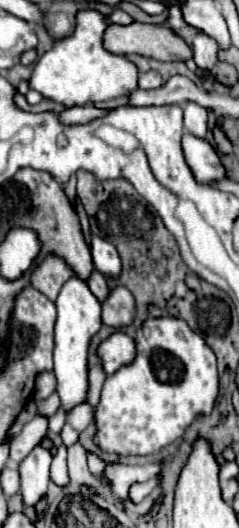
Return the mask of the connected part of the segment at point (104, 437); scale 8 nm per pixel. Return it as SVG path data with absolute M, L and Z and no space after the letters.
M163 316L163 318L147 318L139 328L137 336L137 358L131 366L123 366L115 374L111 374L103 386L101 402L97 408L97 434L95 444L103 452L113 452L119 456L127 454L153 454L173 444L183 436L185 428L203 414L209 414L219 396L219 376L213 350L205 344L205 340L195 334L183 320Z

